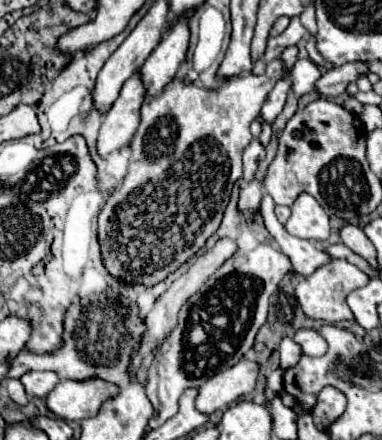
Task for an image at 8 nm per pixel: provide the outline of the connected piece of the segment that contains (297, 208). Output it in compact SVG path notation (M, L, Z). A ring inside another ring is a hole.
M301 194L291 206L291 218L285 224L285 230L307 240L327 240L329 216L313 196Z

